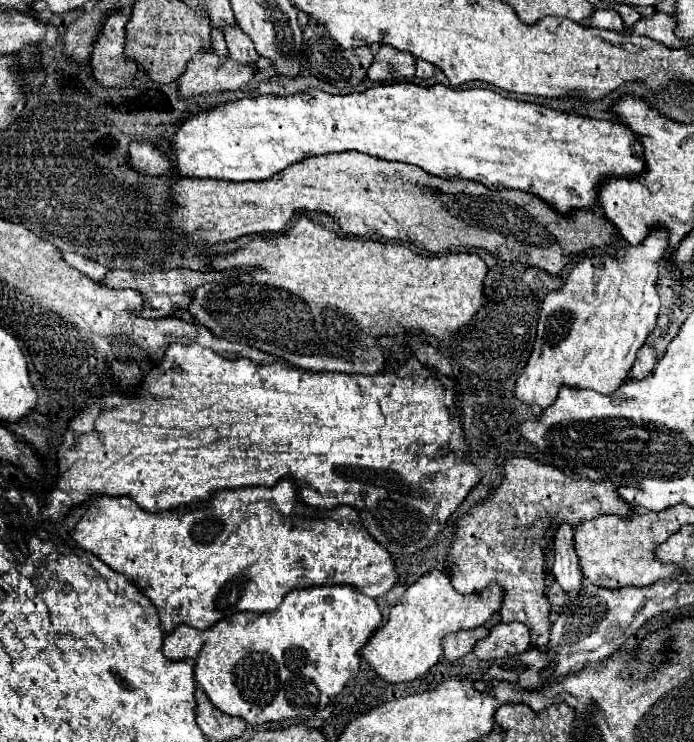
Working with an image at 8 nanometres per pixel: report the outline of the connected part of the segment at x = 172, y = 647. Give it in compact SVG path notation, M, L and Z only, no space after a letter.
M312 586L290 590L282 604L264 614L238 612L220 620L208 630L194 630L186 624L164 636L164 654L170 660L196 660L196 682L210 702L224 714L238 716L248 724L268 724L284 720L308 720L340 694L344 684L360 670L360 648L380 626L382 614L374 598L358 594L350 586Z

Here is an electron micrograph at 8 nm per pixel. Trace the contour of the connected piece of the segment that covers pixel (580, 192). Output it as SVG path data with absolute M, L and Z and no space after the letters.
M396 82L396 84L380 84L374 88L368 88L364 92L354 92L354 94L346 94L346 96L332 96L326 94L318 88L310 88L304 94L294 94L294 96L260 96L260 98L246 98L246 100L236 100L230 104L222 104L222 108L214 108L212 112L202 112L200 116L190 116L190 120L186 120L186 124L178 126L178 132L174 134L174 144L170 148L170 152L162 152L154 146L148 144L132 144L130 146L130 166L136 168L138 172L148 172L148 174L180 174L180 176L196 176L196 178L214 178L214 180L234 180L234 182L246 182L246 180L266 180L278 172L282 172L286 166L310 158L310 156L320 156L320 154L332 154L332 152L348 152L348 150L358 150L364 154L370 154L374 158L382 158L382 160L394 160L394 162L406 162L406 164L414 164L434 176L440 178L466 178L466 180L474 180L484 184L486 188L492 190L504 190L504 188L512 188L512 190L524 190L530 192L538 198L542 198L554 212L562 214L562 216L570 216L572 210L580 210L580 208L594 208L598 204L598 188L604 180L608 178L634 178L638 176L638 172L646 170L646 162L644 162L644 148L640 144L640 140L636 138L636 134L618 122L608 122L608 120L596 120L596 118L588 118L588 116L578 116L578 114L568 114L568 112L558 112L558 110L550 110L538 104L530 104L530 102L520 102L514 98L506 98L490 88L450 88L444 84L434 84L434 86L420 86L414 82Z

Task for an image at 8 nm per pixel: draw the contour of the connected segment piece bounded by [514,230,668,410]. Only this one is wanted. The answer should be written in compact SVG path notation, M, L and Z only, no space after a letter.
M654 230L640 246L626 244L624 258L604 258L600 266L594 258L582 258L574 266L562 290L550 292L544 298L542 314L538 320L538 334L534 350L528 358L524 372L518 376L514 386L514 398L526 406L546 410L554 404L560 388L588 388L600 394L612 394L628 378L628 372L636 360L636 352L644 346L648 334L656 326L656 316L660 300L656 294L656 276L658 276L658 258L662 258L668 244L668 232Z

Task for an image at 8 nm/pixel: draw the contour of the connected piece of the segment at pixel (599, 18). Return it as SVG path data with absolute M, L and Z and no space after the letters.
M596 10L590 18L590 26L604 28L604 30L614 30L614 32L624 30L624 22L622 22L622 18L616 10Z

